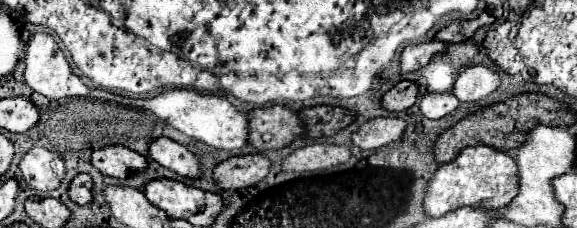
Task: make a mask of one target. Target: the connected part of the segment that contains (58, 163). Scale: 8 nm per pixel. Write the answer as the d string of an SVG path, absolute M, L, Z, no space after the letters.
M34 146L20 162L20 170L30 188L40 194L56 190L66 174L64 158L58 152L50 152L42 146Z

